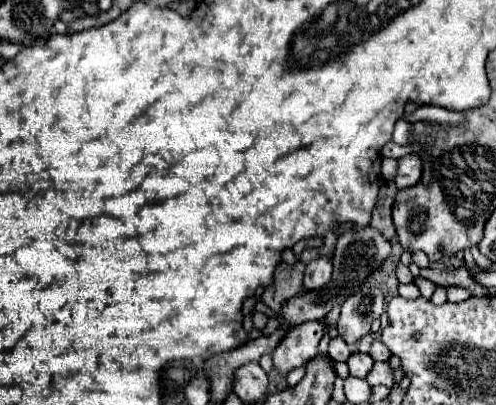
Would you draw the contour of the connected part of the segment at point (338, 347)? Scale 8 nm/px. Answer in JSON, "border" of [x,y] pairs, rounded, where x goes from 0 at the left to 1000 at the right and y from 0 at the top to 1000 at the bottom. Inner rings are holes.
{"border":[[[677,832],[677,837],[669,837],[665,842],[665,877],[669,877],[669,886],[677,886],[677,891],[702,891],[702,881],[706,881],[706,867],[702,867],[702,852],[694,847],[694,837],[685,837],[685,832]]]}

